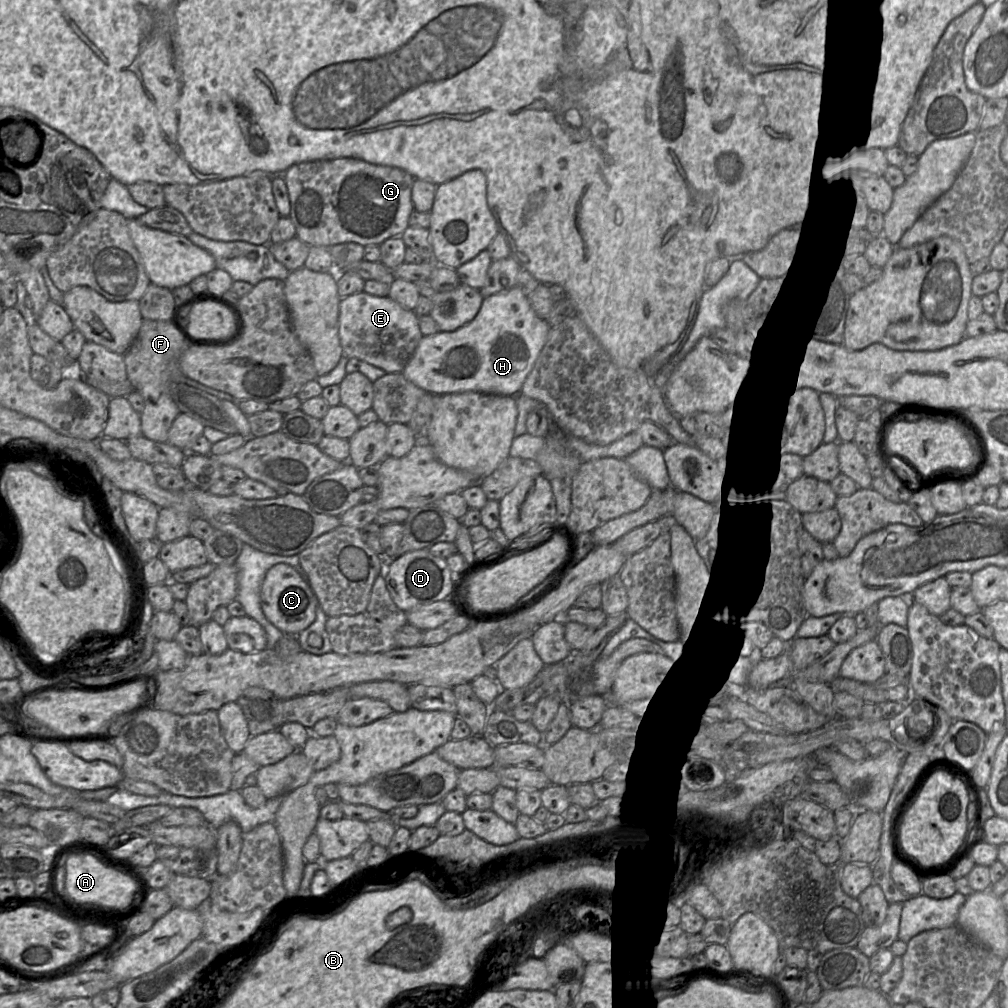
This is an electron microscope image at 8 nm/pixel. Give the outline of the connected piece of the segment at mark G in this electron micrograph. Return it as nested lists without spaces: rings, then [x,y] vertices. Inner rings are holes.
[[[338,158],[294,164],[283,175],[296,237],[310,247],[345,242],[380,245],[388,238],[400,237],[409,226],[415,178],[401,168]]]

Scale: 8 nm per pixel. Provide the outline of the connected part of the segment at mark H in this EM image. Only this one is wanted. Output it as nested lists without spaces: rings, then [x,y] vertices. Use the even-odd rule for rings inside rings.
[[[513,286],[485,297],[476,317],[455,331],[423,336],[402,373],[407,380],[433,394],[474,391],[516,396],[544,347],[549,331],[549,324],[534,312],[528,296]]]

